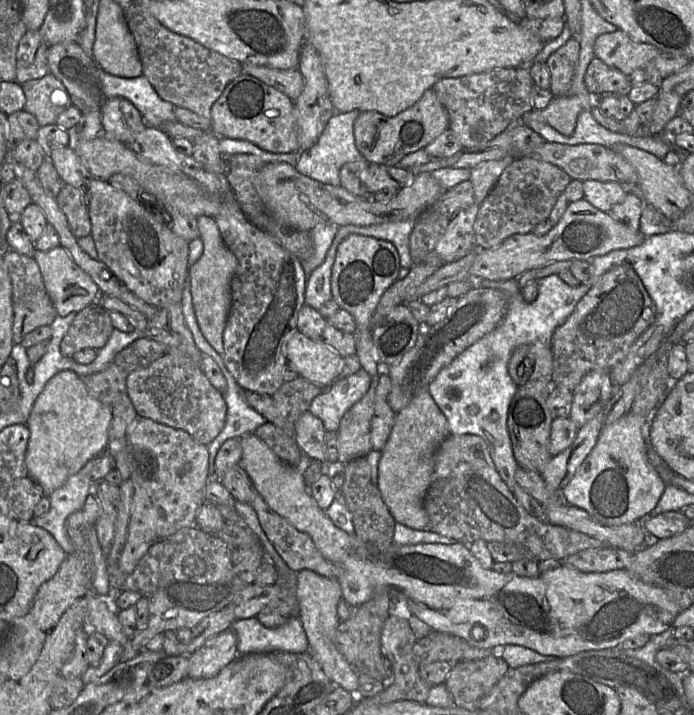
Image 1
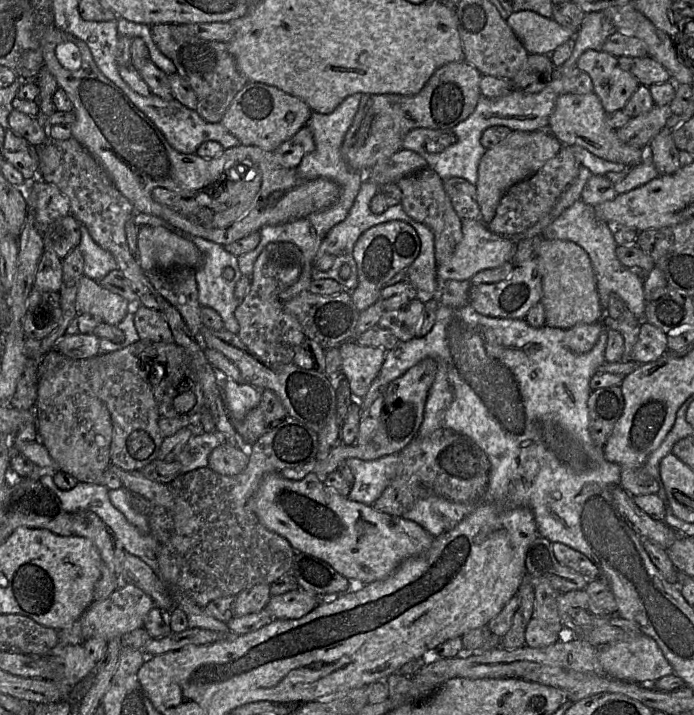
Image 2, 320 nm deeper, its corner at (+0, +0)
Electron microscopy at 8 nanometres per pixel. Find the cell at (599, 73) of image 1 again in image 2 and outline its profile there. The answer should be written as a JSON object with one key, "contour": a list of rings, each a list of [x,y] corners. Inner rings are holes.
{"contour":[[[650,55],[644,57],[621,56],[620,68],[632,74],[640,83],[650,87],[653,84],[670,81],[670,73]]]}

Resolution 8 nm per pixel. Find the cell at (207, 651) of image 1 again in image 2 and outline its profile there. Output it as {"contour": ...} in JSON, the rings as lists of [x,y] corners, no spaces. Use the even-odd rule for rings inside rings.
{"contour":[[[297,588],[282,595],[272,596],[265,609],[274,620],[298,619],[314,610],[320,602],[320,596]]]}

